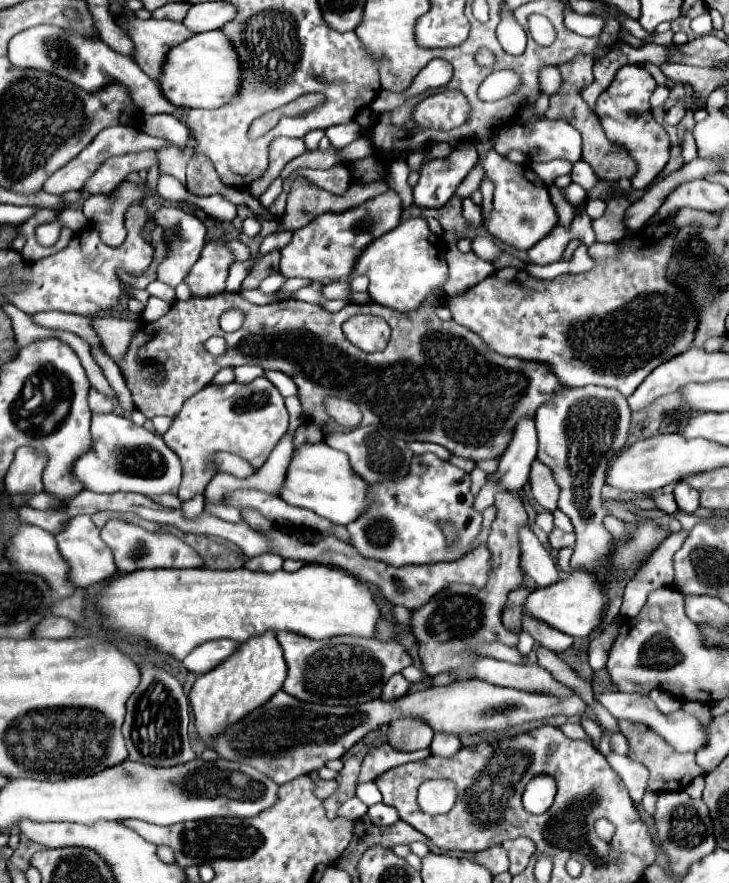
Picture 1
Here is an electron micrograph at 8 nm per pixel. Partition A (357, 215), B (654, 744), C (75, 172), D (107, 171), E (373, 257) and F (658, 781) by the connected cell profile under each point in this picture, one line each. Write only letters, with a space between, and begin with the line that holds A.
A
B F
C
D
E

